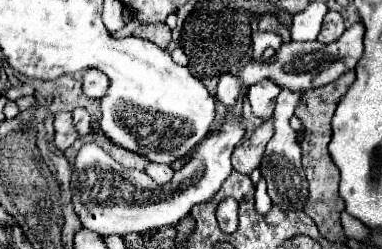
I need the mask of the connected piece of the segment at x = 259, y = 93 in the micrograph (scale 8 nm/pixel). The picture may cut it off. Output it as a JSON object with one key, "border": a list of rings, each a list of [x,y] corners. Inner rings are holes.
{"border":[[[261,80],[259,84],[249,86],[249,102],[253,108],[253,114],[261,120],[267,120],[273,114],[275,108],[275,100],[279,96],[279,86],[271,80]]]}

